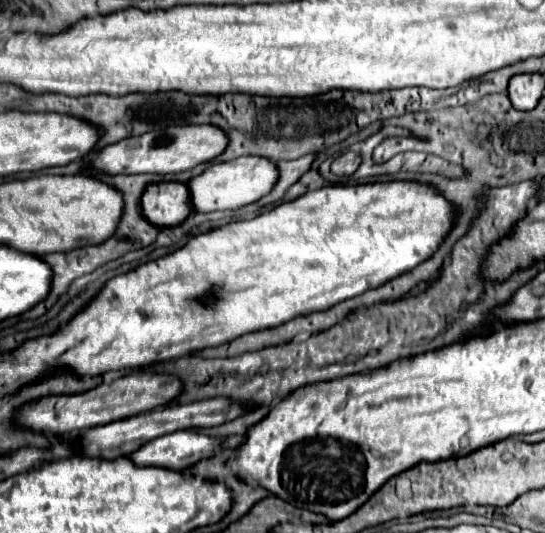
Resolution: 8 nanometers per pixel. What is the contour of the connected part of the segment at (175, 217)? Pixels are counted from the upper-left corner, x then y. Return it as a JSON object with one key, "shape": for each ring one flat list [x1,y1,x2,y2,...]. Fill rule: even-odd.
{"shape":[[157,182,147,186,141,198,143,216,157,226,177,226,193,214,193,202,187,184]]}

